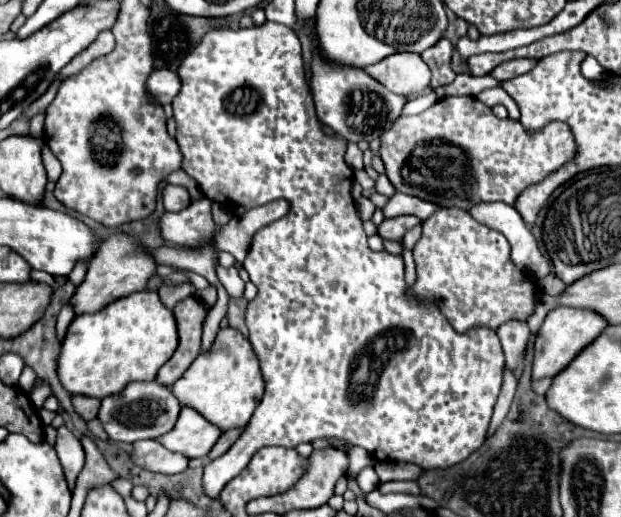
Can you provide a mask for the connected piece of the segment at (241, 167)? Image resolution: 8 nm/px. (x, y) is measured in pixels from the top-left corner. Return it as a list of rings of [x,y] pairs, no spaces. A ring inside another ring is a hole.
[[[265,22],[263,26],[253,26],[253,28],[217,28],[207,32],[201,42],[193,48],[191,54],[187,54],[177,70],[179,78],[181,78],[181,92],[175,96],[173,100],[173,118],[177,122],[177,144],[183,152],[183,170],[193,176],[197,180],[197,184],[201,186],[203,194],[215,202],[219,202],[225,210],[229,210],[233,216],[243,216],[247,210],[263,206],[267,202],[273,202],[277,198],[285,198],[291,204],[291,210],[287,216],[283,216],[281,220],[277,220],[275,224],[267,224],[261,230],[255,232],[251,248],[247,252],[247,258],[243,262],[245,270],[251,276],[251,282],[257,286],[259,294],[255,296],[255,300],[249,302],[247,308],[247,328],[249,328],[249,342],[261,362],[261,372],[263,372],[263,380],[265,380],[265,394],[253,414],[253,418],[249,420],[249,424],[245,426],[243,434],[239,436],[239,440],[229,448],[227,454],[219,456],[217,460],[211,460],[205,466],[205,474],[203,474],[203,488],[211,498],[217,498],[219,492],[223,490],[223,486],[233,480],[251,460],[251,456],[263,448],[263,446],[283,446],[283,448],[295,448],[301,442],[311,442],[317,438],[343,438],[349,440],[355,446],[365,448],[367,452],[371,452],[377,460],[389,462],[413,462],[421,468],[447,468],[451,464],[457,464],[459,460],[465,460],[471,452],[475,452],[483,440],[485,440],[485,432],[489,428],[491,422],[491,414],[493,414],[493,404],[499,396],[501,389],[501,376],[503,376],[503,366],[505,366],[505,356],[503,356],[503,348],[501,342],[495,334],[495,330],[491,328],[471,328],[463,334],[455,332],[455,328],[443,318],[443,314],[429,304],[415,304],[405,296],[407,290],[407,282],[405,282],[405,262],[401,254],[389,254],[387,250],[381,252],[373,252],[367,246],[367,236],[363,232],[361,226],[361,218],[357,216],[355,210],[355,202],[349,194],[351,184],[353,184],[353,170],[345,164],[343,154],[347,148],[347,142],[337,136],[337,138],[329,138],[321,132],[321,124],[315,116],[315,106],[313,106],[313,98],[309,94],[309,86],[305,84],[305,74],[303,74],[303,60],[301,60],[301,44],[299,38],[295,36],[295,32],[287,26],[281,26],[277,22]],[[233,94],[243,94],[241,102],[233,102]],[[377,336],[387,336],[391,348],[391,356],[383,366],[381,378],[377,382],[377,386],[371,388],[371,392],[353,392],[351,386],[351,362],[355,362],[361,354],[371,352],[371,344]]]

